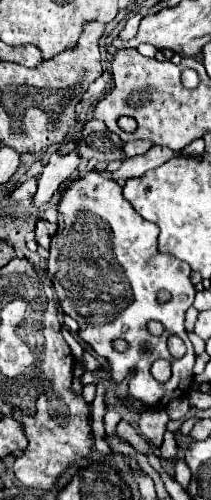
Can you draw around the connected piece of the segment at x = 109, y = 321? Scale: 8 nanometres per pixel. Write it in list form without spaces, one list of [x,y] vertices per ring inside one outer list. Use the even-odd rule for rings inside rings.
[[[90,171],[86,177],[72,181],[72,185],[64,191],[62,201],[58,205],[58,231],[52,237],[50,243],[50,255],[48,255],[48,279],[54,285],[56,297],[60,301],[60,307],[66,315],[78,321],[78,337],[88,343],[96,355],[108,359],[110,369],[112,369],[112,379],[116,383],[124,381],[130,371],[134,371],[134,377],[130,377],[130,395],[138,401],[142,401],[146,407],[166,407],[172,399],[184,397],[190,391],[192,385],[192,365],[194,365],[194,347],[188,339],[188,333],[184,329],[184,313],[194,301],[194,285],[190,281],[190,271],[188,263],[160,253],[158,251],[158,227],[146,219],[142,219],[134,207],[122,197],[122,187],[108,179],[102,177],[102,173]],[[158,291],[168,291],[172,299],[164,305],[156,303],[156,293]],[[148,321],[162,321],[164,333],[160,337],[152,335],[148,331]],[[170,335],[178,335],[182,341],[186,341],[186,355],[182,359],[174,359],[166,347],[166,339]],[[116,339],[124,339],[128,343],[128,349],[118,353],[114,351],[112,343]],[[150,343],[152,349],[144,351],[144,345]],[[156,359],[168,359],[172,363],[172,377],[166,383],[160,383],[152,377],[150,367]]]

